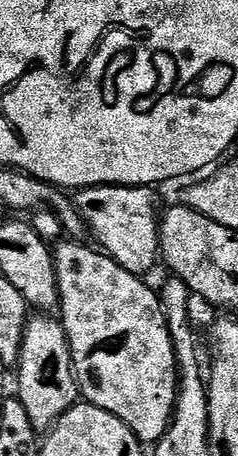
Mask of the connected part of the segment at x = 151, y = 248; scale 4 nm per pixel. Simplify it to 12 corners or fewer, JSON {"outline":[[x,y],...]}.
{"outline":[[99,184],[71,197],[122,270],[144,278],[160,254],[148,186]]}

